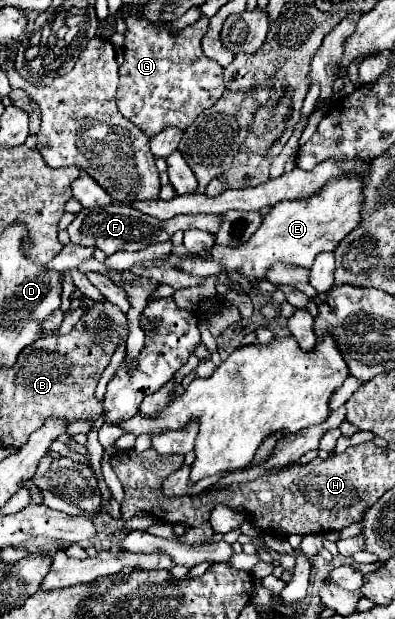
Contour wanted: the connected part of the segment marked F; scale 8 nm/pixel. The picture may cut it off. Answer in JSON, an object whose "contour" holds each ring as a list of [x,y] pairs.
{"contour":[[[110,203],[108,207],[94,207],[94,209],[82,209],[76,219],[68,225],[70,241],[84,247],[96,247],[102,249],[106,255],[112,255],[116,251],[140,251],[148,245],[168,241],[178,229],[204,229],[210,233],[216,233],[220,227],[220,217],[216,215],[176,215],[172,219],[156,219],[150,215],[144,215],[142,211],[126,205],[126,203]]]}

